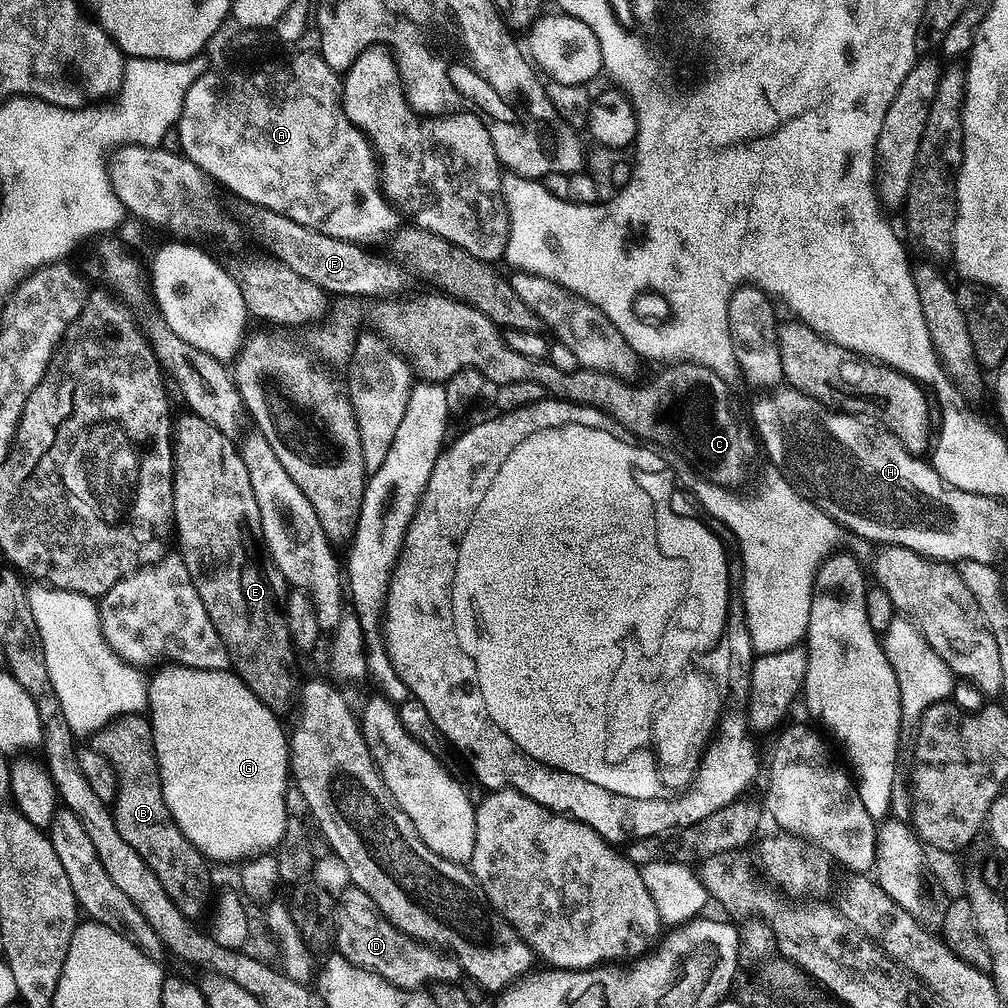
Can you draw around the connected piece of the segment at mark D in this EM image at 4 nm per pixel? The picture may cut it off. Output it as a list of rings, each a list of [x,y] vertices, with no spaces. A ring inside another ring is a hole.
[[[348,886],[335,901],[334,948],[339,956],[346,958],[354,967],[375,972],[395,988],[420,990],[425,987],[427,980],[456,982],[462,976],[455,960],[435,947],[402,934],[380,915],[372,899],[355,886]]]

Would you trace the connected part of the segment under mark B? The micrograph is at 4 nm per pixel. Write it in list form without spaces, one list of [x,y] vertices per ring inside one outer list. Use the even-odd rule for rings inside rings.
[[[144,714],[120,716],[111,724],[97,730],[94,734],[94,747],[98,750],[98,754],[102,754],[104,764],[112,767],[111,775],[118,778],[118,794],[114,797],[114,807],[112,808],[112,817],[116,820],[118,834],[122,834],[122,838],[126,838],[126,842],[130,842],[130,846],[134,846],[134,850],[138,850],[142,862],[146,862],[146,866],[150,866],[150,870],[154,870],[154,878],[158,878],[158,882],[162,882],[162,890],[166,890],[166,894],[170,894],[170,902],[174,902],[174,906],[178,906],[178,910],[182,910],[184,916],[197,918],[196,916],[202,915],[204,911],[205,915],[209,911],[210,901],[214,896],[212,876],[208,873],[210,864],[204,853],[190,843],[186,834],[182,834],[182,830],[178,830],[178,826],[166,806],[166,798],[162,798],[160,767],[156,761],[156,751],[152,741],[151,720]]]

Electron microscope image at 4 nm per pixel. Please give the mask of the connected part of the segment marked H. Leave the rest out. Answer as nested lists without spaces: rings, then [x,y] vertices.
[[[780,386],[775,390],[768,390],[765,396],[760,396],[752,404],[752,424],[755,435],[762,445],[762,452],[769,456],[777,464],[779,471],[787,479],[791,480],[808,499],[815,502],[827,516],[835,520],[841,529],[853,532],[864,540],[873,540],[876,546],[902,546],[906,550],[914,550],[918,554],[927,556],[930,560],[943,560],[945,562],[959,562],[961,560],[973,560],[983,564],[992,564],[995,561],[996,551],[1000,548],[1000,539],[1004,536],[1004,507],[1001,501],[982,494],[974,494],[966,490],[958,490],[958,486],[950,486],[936,471],[932,469],[927,459],[921,458],[915,452],[908,452],[902,446],[902,442],[894,433],[885,428],[883,424],[863,415],[853,414],[847,410],[833,410],[829,405],[823,404],[806,393],[798,391],[791,386]]]

